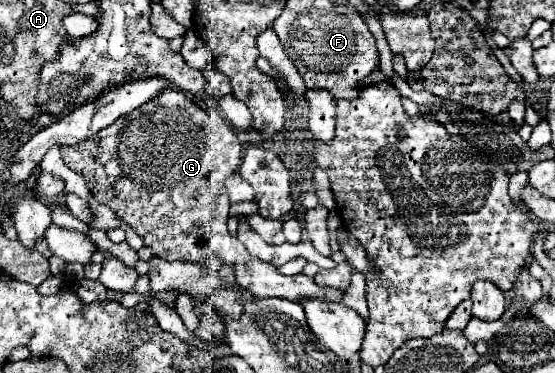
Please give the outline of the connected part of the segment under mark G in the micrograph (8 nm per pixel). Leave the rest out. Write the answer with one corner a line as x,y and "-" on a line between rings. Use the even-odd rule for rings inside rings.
166,88
164,92
160,92
160,96
152,98
148,104
142,104
128,116
122,116
82,144
62,146
62,158
70,170
86,180
94,200
108,206
120,216
122,222
132,226
136,234
142,236
144,244
154,250
154,256
160,256
168,262
204,262
208,254
216,254
222,258
222,264
232,264
236,268
236,284
258,298
280,296
292,302
300,302
302,298
322,298
326,302
342,300
340,290
320,288
312,278
304,274
280,274
272,264
264,264
262,260
250,256
244,244
228,234
226,224
230,218
230,200
224,180
238,170
242,162
242,144
238,142
238,136
234,134
228,120
220,118
216,110
208,112
200,108
182,90

